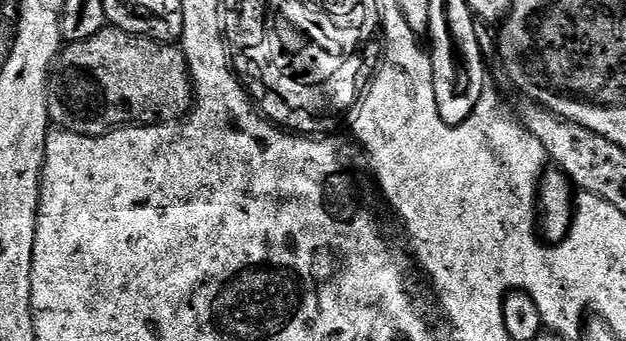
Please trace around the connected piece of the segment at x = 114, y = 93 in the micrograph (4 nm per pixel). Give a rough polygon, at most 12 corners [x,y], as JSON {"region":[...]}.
{"region":[[112,26],[53,61],[50,121],[80,136],[180,120],[177,44]]}

